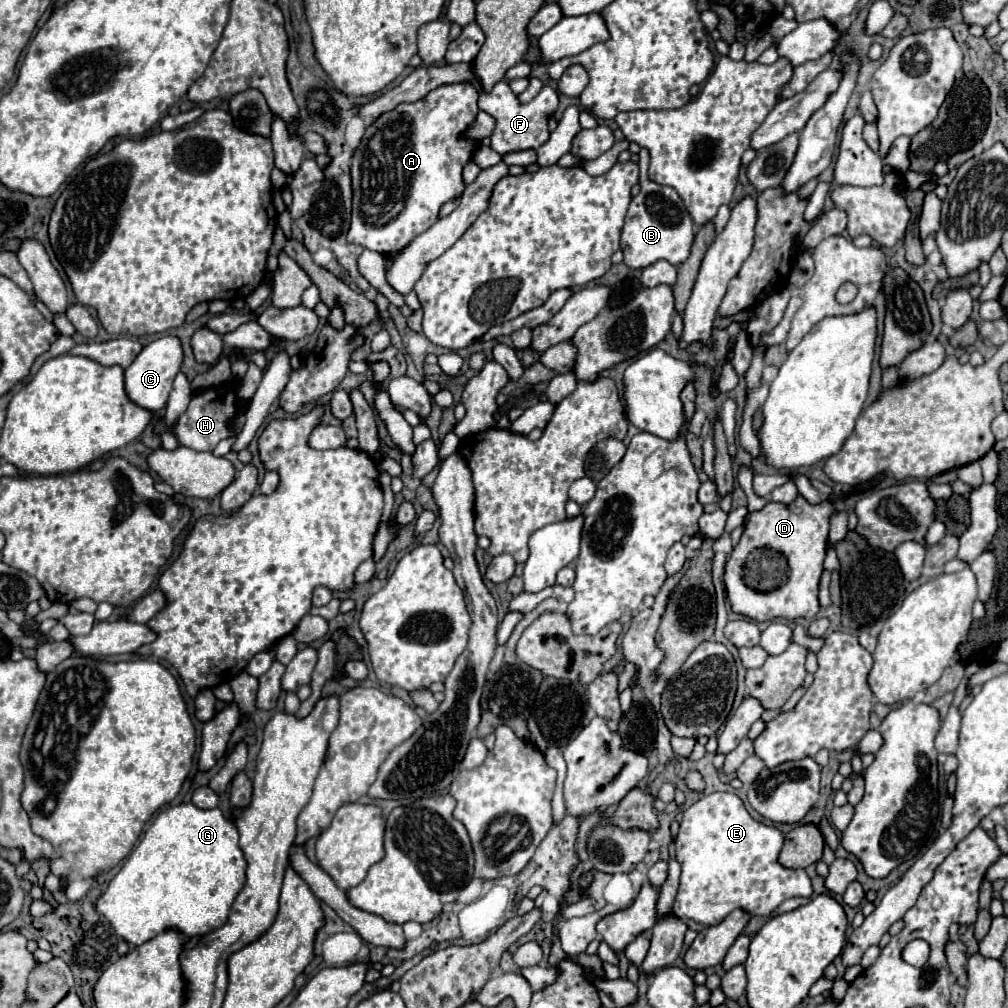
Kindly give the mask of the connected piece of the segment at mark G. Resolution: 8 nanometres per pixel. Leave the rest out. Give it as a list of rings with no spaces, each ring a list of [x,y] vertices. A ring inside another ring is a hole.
[[[180,803],[162,811],[144,833],[142,841],[126,857],[122,869],[110,881],[108,889],[96,901],[96,909],[114,927],[116,935],[130,945],[142,945],[160,931],[178,929],[188,937],[206,935],[228,919],[230,907],[244,887],[246,861],[238,847],[238,831],[230,819],[216,809],[200,809],[192,803]]]

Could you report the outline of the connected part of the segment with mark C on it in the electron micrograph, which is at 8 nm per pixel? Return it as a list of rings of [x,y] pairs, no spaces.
[[[166,335],[166,337],[160,337],[152,343],[148,343],[140,351],[140,355],[132,361],[132,365],[124,371],[124,385],[126,385],[128,397],[144,409],[150,409],[150,411],[162,409],[172,391],[174,377],[182,369],[182,361],[184,361],[184,351],[182,351],[182,343],[178,337]]]

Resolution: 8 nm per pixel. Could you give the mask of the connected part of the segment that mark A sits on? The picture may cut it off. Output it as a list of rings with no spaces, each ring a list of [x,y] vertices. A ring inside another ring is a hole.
[[[452,83],[434,89],[420,101],[396,105],[392,113],[382,113],[372,125],[368,125],[362,143],[352,157],[354,207],[348,231],[350,243],[378,251],[382,255],[398,251],[438,221],[438,209],[444,203],[462,197],[466,187],[462,181],[462,169],[468,161],[472,161],[472,155],[478,147],[478,143],[468,141],[464,133],[468,125],[476,121],[478,111],[478,89],[472,83]]]

